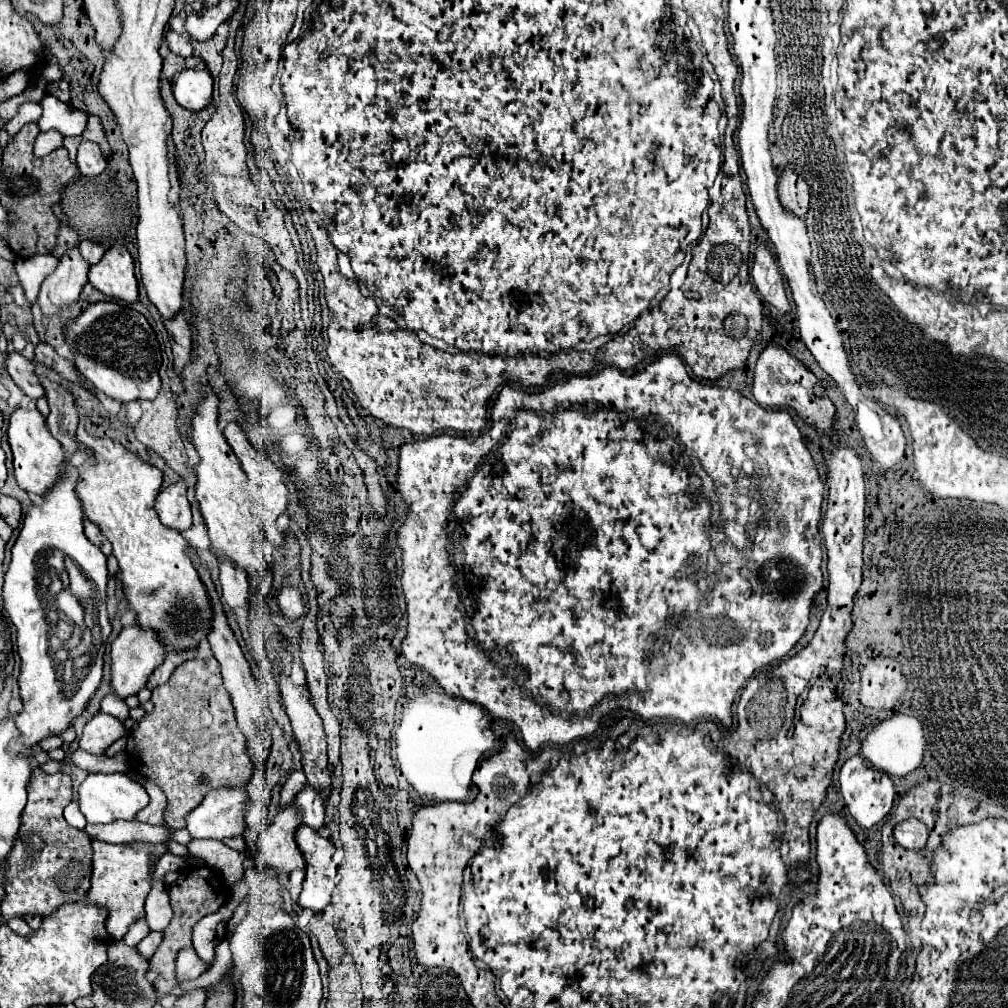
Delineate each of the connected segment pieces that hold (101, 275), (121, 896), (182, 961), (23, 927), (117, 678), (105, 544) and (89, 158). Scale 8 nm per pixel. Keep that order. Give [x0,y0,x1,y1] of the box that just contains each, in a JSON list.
[[89,246,139,304],[85,840,165,942],[177,948,203,984],[9,918,33,938],[109,626,165,700],[85,520,111,556],[77,142,107,176]]

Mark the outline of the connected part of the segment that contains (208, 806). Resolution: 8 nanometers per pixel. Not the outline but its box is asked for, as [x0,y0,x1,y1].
[185,788,247,838]

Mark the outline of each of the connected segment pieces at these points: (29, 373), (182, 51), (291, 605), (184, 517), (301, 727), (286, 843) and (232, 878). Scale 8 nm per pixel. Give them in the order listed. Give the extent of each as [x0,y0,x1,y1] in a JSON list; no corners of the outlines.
[[7,352,45,400],[167,30,193,58],[279,586,303,618],[155,480,191,532],[277,672,331,794],[259,804,305,876],[187,840,245,888]]

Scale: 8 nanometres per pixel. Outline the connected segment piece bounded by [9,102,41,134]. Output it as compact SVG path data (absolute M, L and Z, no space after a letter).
M25 102L25 104L21 104L17 116L11 120L9 132L11 132L11 134L17 134L25 124L37 122L39 118L41 118L41 106L39 106L37 102Z

